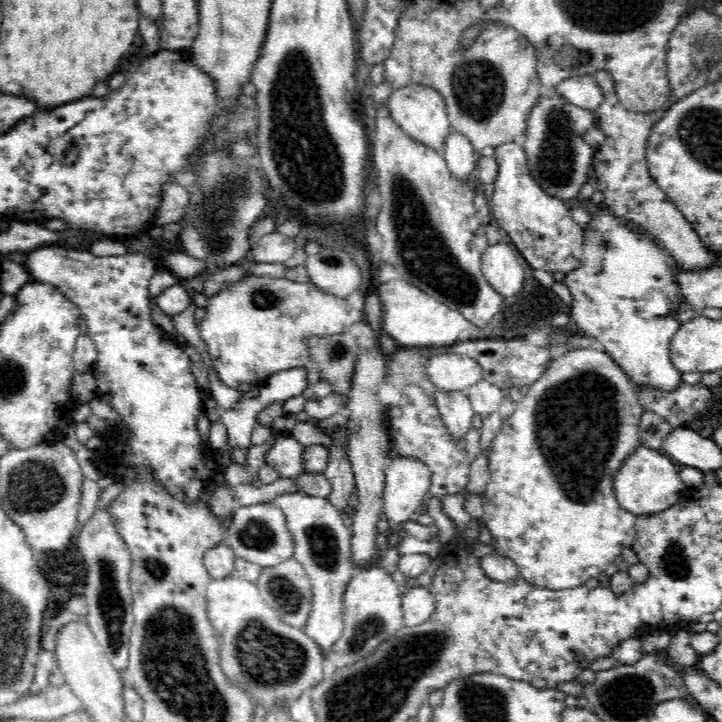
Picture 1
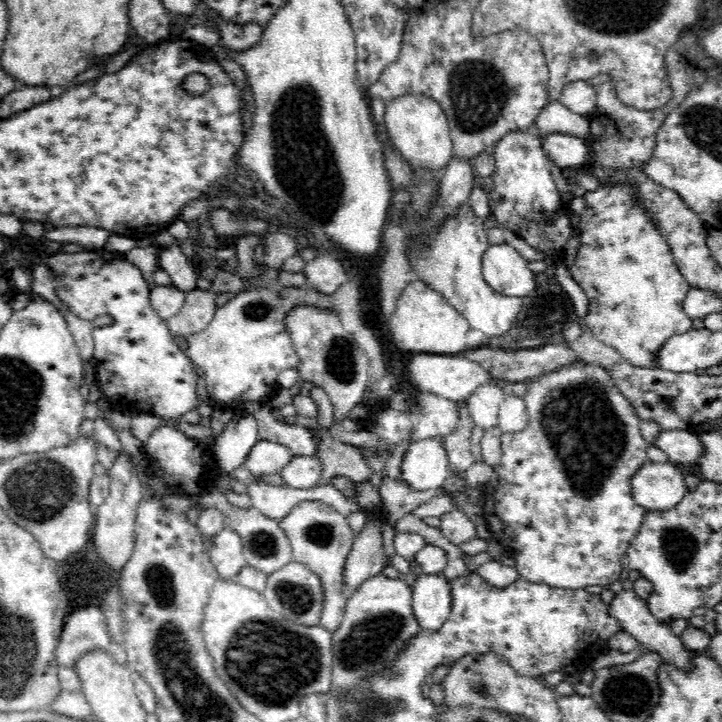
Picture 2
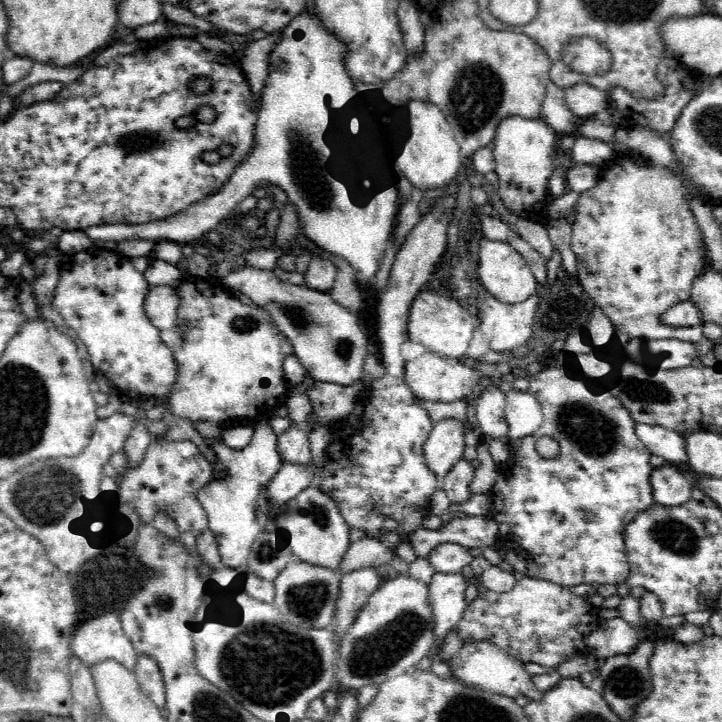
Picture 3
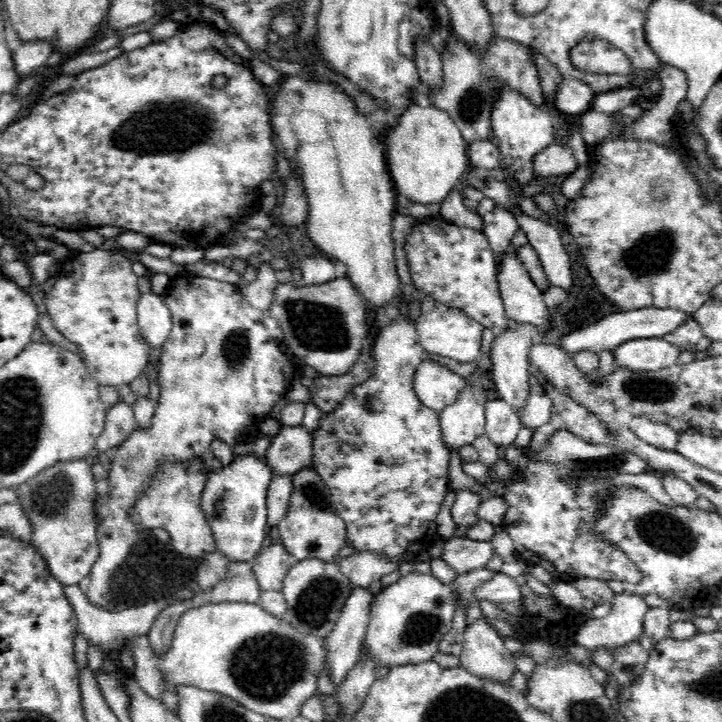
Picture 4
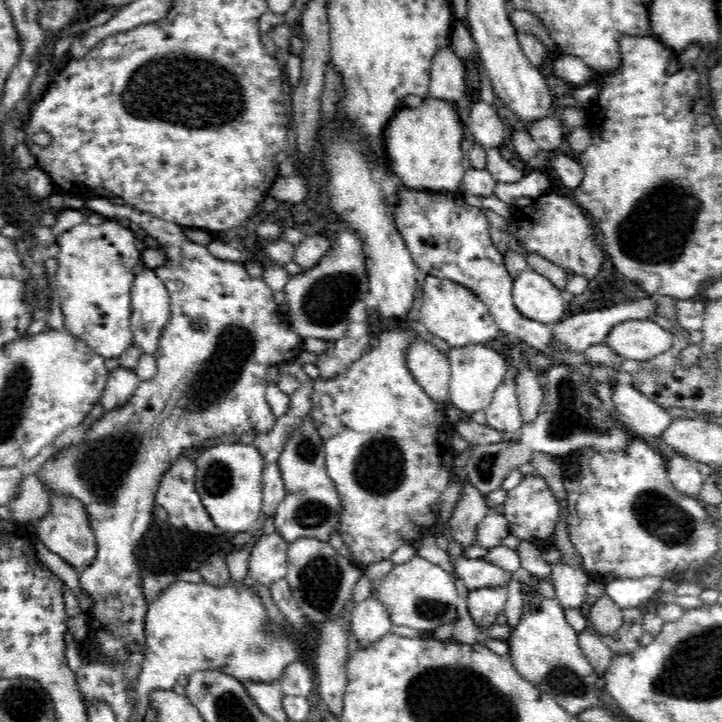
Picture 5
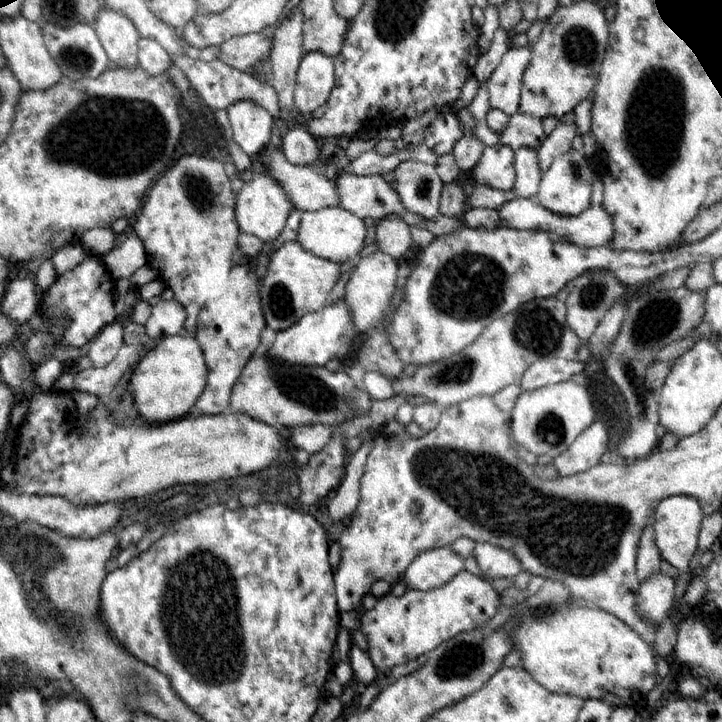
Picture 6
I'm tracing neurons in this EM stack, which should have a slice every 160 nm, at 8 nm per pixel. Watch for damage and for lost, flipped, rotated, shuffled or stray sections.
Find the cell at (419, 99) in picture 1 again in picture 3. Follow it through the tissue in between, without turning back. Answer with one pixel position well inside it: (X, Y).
(423, 148)

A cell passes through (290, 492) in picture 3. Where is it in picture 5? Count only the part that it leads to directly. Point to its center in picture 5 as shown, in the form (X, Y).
(274, 488)

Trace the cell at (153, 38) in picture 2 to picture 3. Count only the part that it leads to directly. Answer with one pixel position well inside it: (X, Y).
(142, 10)

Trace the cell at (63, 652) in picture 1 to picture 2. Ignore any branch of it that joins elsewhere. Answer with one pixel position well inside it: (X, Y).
(109, 688)

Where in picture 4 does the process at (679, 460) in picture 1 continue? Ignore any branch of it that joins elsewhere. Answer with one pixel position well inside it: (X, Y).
(661, 436)

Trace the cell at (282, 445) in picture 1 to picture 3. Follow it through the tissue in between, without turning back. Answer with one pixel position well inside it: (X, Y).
(231, 504)

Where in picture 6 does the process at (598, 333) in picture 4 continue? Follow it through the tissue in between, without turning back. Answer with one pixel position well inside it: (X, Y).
(308, 188)

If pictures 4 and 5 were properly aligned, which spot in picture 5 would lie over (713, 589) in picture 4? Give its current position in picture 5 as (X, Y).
(708, 573)

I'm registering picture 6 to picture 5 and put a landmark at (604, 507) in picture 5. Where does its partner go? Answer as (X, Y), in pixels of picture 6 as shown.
(412, 69)

